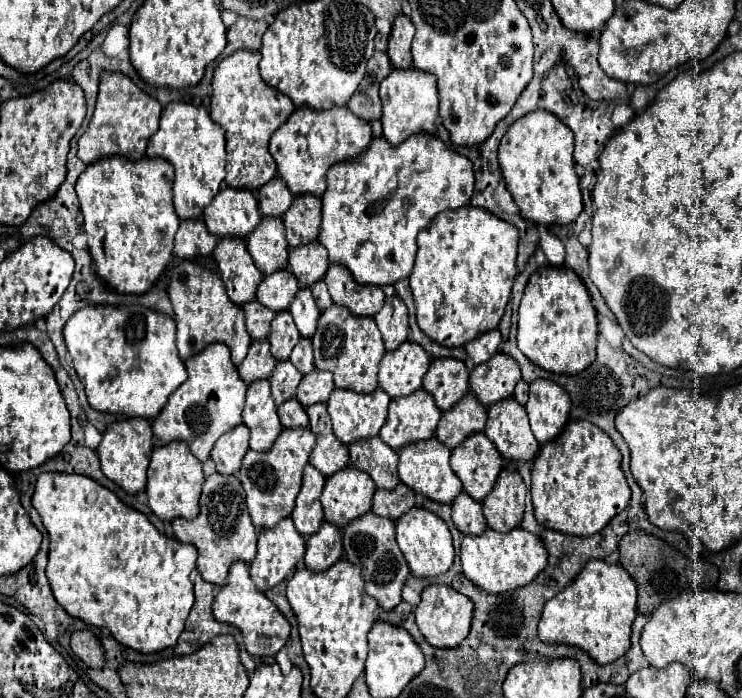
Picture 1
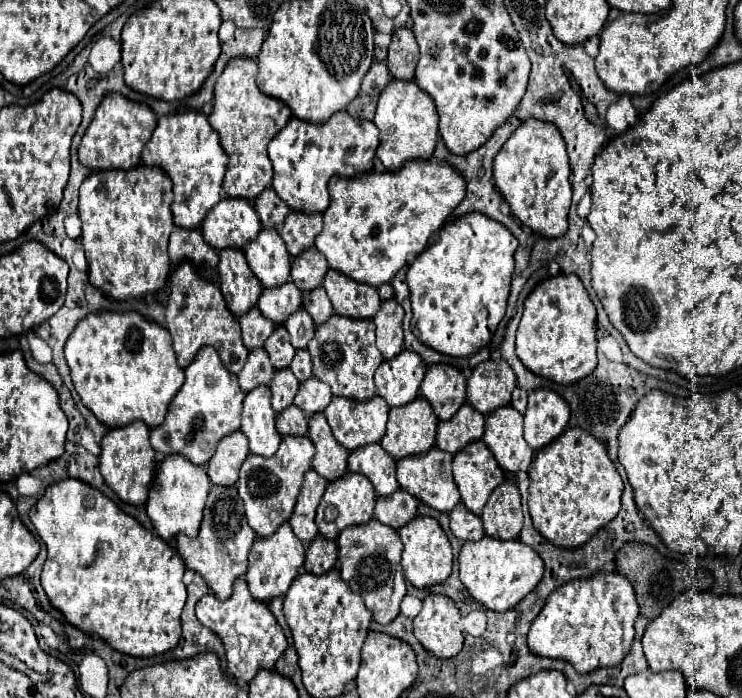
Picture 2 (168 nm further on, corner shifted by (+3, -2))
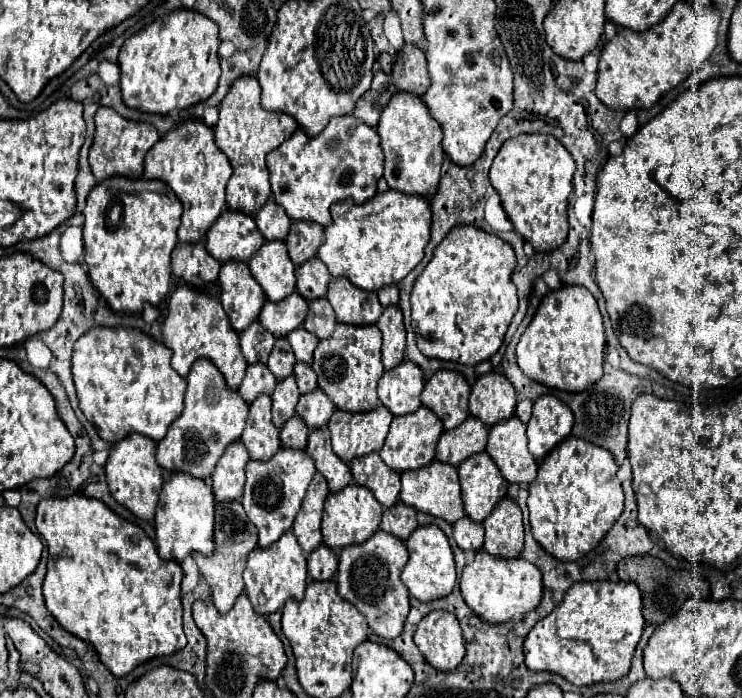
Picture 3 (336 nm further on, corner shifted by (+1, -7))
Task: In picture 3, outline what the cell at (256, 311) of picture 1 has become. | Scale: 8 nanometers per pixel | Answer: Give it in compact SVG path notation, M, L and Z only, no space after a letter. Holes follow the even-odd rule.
M258 321L252 323L248 329L240 331L242 355L250 365L252 363L266 363L274 341L276 341L274 335L268 333Z

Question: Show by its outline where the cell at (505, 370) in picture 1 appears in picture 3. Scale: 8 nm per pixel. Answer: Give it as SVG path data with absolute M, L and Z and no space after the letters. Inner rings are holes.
M490 371L472 387L470 393L470 415L480 419L484 425L494 425L514 415L516 391L514 385L498 371Z

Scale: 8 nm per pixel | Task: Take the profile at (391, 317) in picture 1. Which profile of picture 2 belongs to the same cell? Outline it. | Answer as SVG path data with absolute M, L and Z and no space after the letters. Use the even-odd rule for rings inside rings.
M390 298L384 300L378 314L374 316L376 324L376 346L386 360L394 358L404 348L404 334L402 334L402 306Z

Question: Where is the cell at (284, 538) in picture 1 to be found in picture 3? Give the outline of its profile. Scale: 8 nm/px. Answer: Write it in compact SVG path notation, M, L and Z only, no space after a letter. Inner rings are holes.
M286 531L280 537L280 541L268 549L256 547L248 557L248 565L243 573L243 579L244 585L246 585L244 593L248 595L252 607L260 615L270 615L270 613L282 609L288 599L302 599L306 581L308 581L307 558L304 551L300 549L294 533Z

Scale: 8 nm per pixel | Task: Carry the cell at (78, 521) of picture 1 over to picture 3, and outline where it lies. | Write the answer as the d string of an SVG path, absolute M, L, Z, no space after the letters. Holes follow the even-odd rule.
M74 495L68 499L40 501L36 529L46 539L50 551L48 573L42 585L46 609L66 631L92 643L110 673L122 677L148 659L172 655L186 645L180 603L182 567L176 561L160 559L156 545L140 527L120 519L98 499Z

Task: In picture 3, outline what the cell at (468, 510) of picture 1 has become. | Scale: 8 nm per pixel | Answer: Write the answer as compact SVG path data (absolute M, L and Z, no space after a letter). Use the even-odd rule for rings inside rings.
M468 517L454 523L456 545L464 551L480 551L484 543L484 527Z

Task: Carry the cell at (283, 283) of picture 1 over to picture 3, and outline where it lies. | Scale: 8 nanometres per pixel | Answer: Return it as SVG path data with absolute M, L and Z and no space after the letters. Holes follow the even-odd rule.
M298 293L284 297L278 303L266 301L260 313L260 323L274 337L286 337L290 331L300 327L308 315L308 303Z

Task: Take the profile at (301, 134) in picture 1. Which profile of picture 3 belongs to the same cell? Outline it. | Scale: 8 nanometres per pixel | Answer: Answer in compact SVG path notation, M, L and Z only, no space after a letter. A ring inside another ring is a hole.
M354 115L332 119L316 137L308 137L302 129L296 129L288 141L268 155L266 163L274 201L284 207L286 215L296 221L314 221L322 227L330 225L330 205L346 199L354 203L372 199L384 171L380 135Z

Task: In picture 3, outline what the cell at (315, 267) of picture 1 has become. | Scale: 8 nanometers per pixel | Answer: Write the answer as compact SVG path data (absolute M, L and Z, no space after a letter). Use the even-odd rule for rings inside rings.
M318 257L308 259L300 267L296 267L296 289L306 301L314 301L318 297L326 297L326 289L330 283L330 273Z

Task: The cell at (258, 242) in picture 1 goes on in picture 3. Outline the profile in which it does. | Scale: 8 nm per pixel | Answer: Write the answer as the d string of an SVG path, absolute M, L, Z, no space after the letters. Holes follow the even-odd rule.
M266 241L264 247L260 247L260 251L256 251L256 255L248 261L248 267L264 289L268 301L280 301L286 295L294 293L294 263L286 253L284 241Z

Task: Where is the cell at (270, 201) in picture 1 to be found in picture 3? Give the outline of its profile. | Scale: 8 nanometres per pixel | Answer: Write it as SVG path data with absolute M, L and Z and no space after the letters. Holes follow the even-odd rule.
M268 201L254 215L254 221L256 221L256 225L266 241L284 241L288 237L290 219L284 213L284 209L280 205L276 205L274 201Z

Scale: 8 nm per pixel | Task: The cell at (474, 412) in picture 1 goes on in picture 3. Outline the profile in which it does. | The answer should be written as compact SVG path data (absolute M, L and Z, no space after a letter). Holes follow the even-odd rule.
M470 417L456 429L442 433L436 447L436 459L458 467L470 455L482 453L486 447L486 439L488 439L488 427L480 419Z

